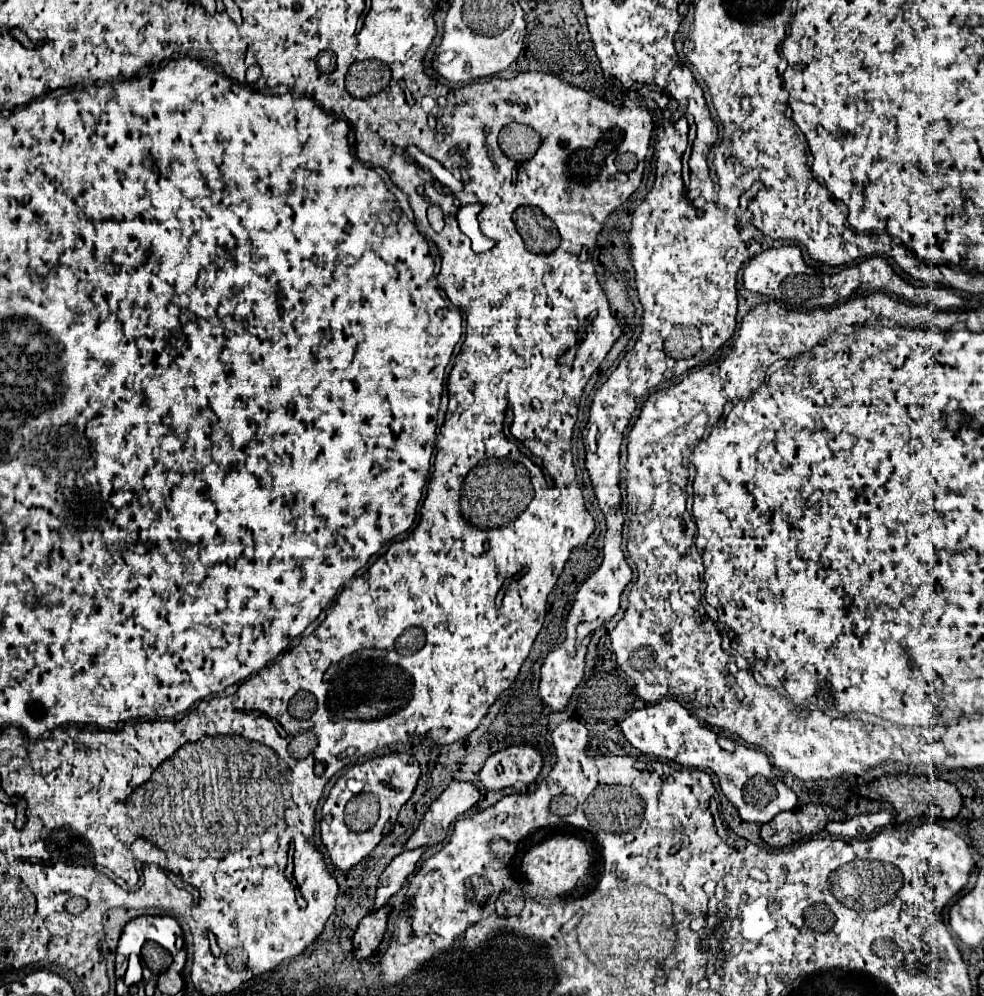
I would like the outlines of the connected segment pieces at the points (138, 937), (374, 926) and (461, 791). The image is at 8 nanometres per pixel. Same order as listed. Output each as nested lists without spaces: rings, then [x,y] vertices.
[[[144,915],[132,922],[128,922],[122,930],[120,942],[118,942],[118,958],[126,958],[128,954],[140,954],[144,942],[147,940],[157,941],[163,948],[168,950],[173,962],[171,967],[178,972],[182,972],[186,964],[186,951],[176,950],[176,939],[182,934],[178,922],[169,916]]]
[[[384,906],[380,910],[368,914],[360,922],[360,926],[358,926],[358,930],[356,930],[354,938],[352,938],[352,948],[354,948],[356,960],[368,958],[378,948],[378,944],[380,944],[380,940],[384,936],[384,930],[386,930],[388,912],[390,912],[390,908]]]
[[[454,782],[450,784],[426,810],[418,830],[408,838],[408,842],[402,846],[404,850],[414,848],[434,848],[442,844],[448,836],[450,826],[460,818],[464,812],[468,812],[476,802],[480,794],[476,786],[468,782]]]

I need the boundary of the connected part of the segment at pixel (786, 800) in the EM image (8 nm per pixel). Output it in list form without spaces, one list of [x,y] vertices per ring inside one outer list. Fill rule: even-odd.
[[[664,698],[656,702],[656,706],[646,706],[636,712],[632,712],[624,722],[622,722],[622,732],[626,740],[640,752],[644,754],[654,754],[662,759],[672,760],[676,764],[688,766],[688,768],[700,768],[700,770],[710,769],[718,776],[718,784],[724,792],[724,796],[736,806],[738,814],[746,822],[756,822],[756,824],[766,824],[770,822],[776,814],[784,810],[792,810],[796,806],[796,794],[776,778],[772,772],[772,766],[768,762],[768,756],[762,750],[752,750],[742,744],[736,744],[734,752],[726,752],[718,745],[718,735],[690,716],[690,712],[680,706],[674,698]],[[750,762],[754,762],[754,768],[750,774],[750,768],[746,768]]]

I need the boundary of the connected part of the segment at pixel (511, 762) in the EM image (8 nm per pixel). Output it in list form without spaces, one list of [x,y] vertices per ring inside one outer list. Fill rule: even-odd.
[[[518,744],[492,754],[478,772],[486,790],[502,790],[514,784],[530,784],[542,768],[542,756],[534,746]]]

